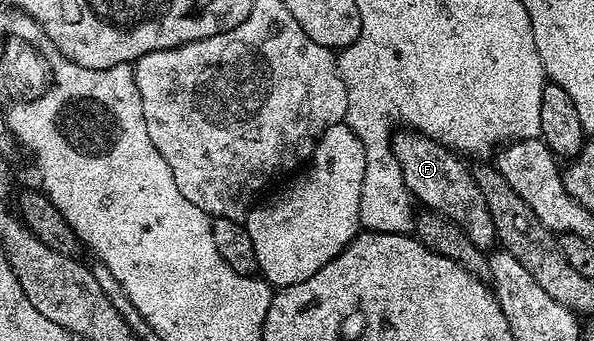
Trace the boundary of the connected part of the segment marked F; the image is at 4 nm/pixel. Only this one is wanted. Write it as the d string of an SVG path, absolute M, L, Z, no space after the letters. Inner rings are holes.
M407 129L403 135L395 134L392 146L396 161L400 165L400 173L404 173L406 188L423 208L460 225L460 229L464 229L466 236L478 247L490 249L495 246L492 213L488 213L484 193L480 193L480 185L476 185L471 168L466 168L461 163L463 160L455 152L437 139L431 139L430 136L413 129Z

